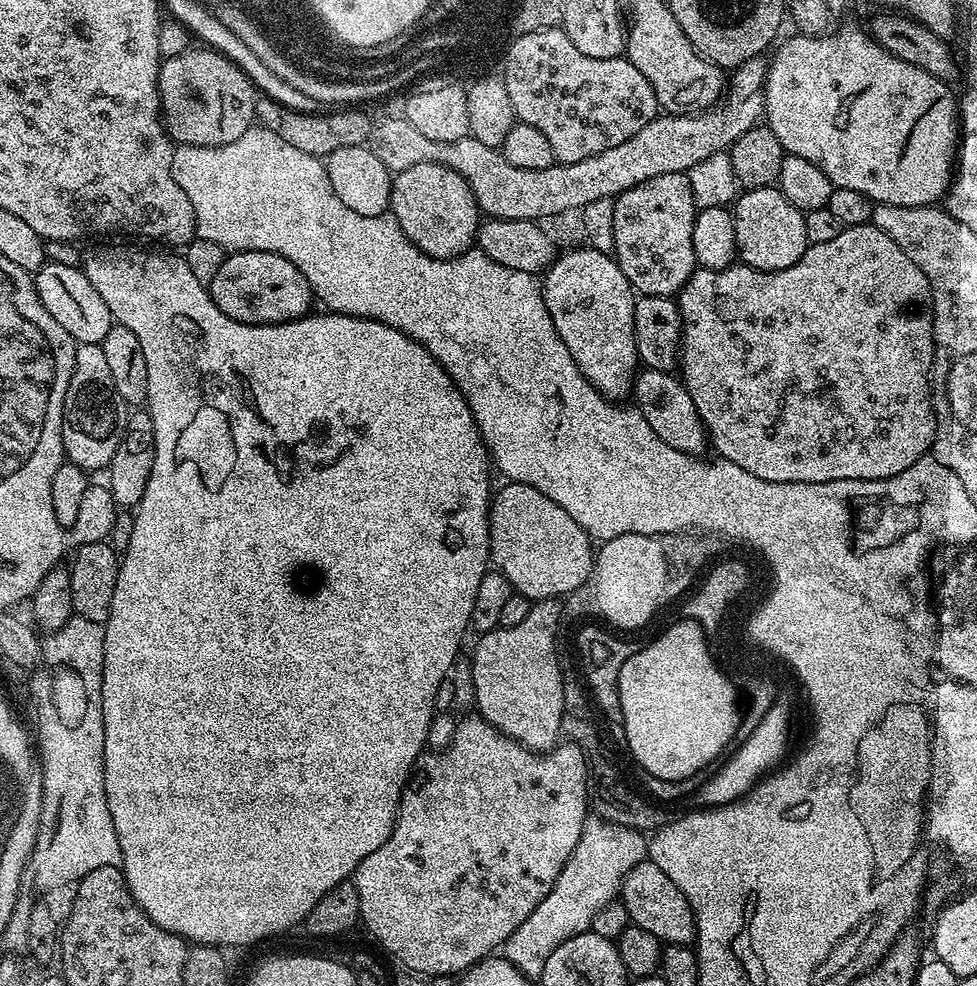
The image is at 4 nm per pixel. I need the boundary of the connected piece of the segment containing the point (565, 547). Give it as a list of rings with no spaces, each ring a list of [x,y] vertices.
[[[511,482],[503,486],[501,492],[499,489],[493,495],[488,510],[488,551],[495,571],[511,582],[513,593],[533,602],[561,598],[576,591],[579,593],[587,585],[594,563],[594,544],[586,530],[582,530],[582,526],[578,526],[578,522],[574,522],[558,502],[550,502],[550,498],[534,490],[534,486]]]

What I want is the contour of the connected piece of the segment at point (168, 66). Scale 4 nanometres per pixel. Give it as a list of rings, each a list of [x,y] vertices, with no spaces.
[[[189,47],[188,51],[169,56],[161,63],[158,78],[160,115],[169,140],[177,145],[189,144],[195,148],[221,148],[242,138],[242,134],[246,134],[246,130],[253,127],[258,92],[247,74],[234,61],[211,47],[199,47]]]

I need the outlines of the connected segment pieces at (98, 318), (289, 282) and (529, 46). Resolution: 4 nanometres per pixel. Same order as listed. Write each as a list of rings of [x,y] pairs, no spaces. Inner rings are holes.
[[[46,262],[35,273],[34,279],[42,306],[50,310],[50,318],[54,318],[54,322],[58,322],[58,326],[62,326],[62,330],[66,330],[77,344],[100,344],[106,334],[110,334],[114,323],[110,306],[102,302],[102,294],[90,286],[90,278],[86,278],[80,268]]]
[[[262,250],[234,252],[223,258],[212,276],[212,284],[210,280],[212,300],[222,314],[247,324],[281,324],[309,315],[308,307],[314,304],[314,297],[294,262]]]
[[[563,27],[540,29],[515,37],[503,53],[503,62],[502,78],[506,82],[506,91],[510,93],[510,102],[514,102],[517,121],[546,134],[552,155],[561,164],[574,163],[608,147],[618,146],[658,116],[656,95],[650,82],[646,82],[646,74],[642,74],[638,66],[624,56],[589,58],[574,46],[574,42],[570,42]]]

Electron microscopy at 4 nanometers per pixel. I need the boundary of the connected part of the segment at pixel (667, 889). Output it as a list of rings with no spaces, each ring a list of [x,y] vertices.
[[[644,859],[626,874],[620,887],[619,899],[626,906],[629,921],[642,930],[650,930],[654,938],[660,940],[661,945],[687,944],[691,945],[696,939],[696,919],[690,910],[690,902],[686,902],[686,894],[662,874],[662,869],[654,866],[654,862]]]

